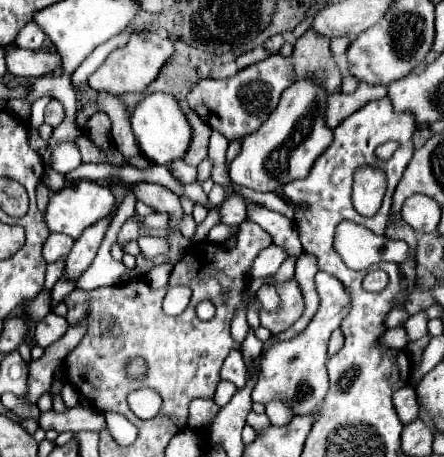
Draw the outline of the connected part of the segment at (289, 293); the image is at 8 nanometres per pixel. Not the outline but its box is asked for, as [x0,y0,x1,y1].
[259,280,304,332]

